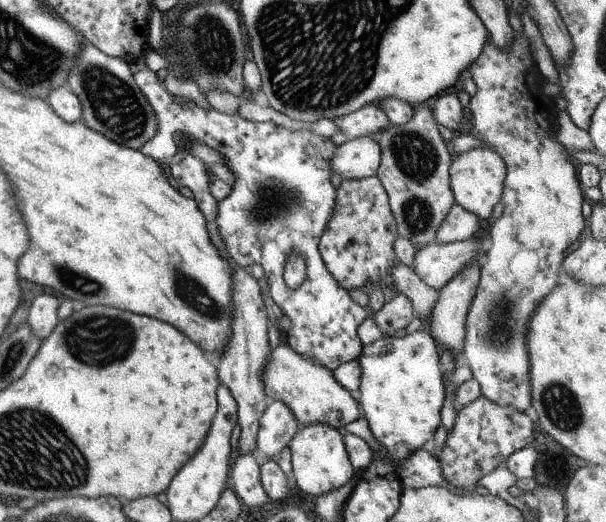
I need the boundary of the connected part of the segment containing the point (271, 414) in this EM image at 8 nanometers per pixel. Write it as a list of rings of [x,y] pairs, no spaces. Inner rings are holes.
[[[271,400],[258,420],[256,449],[271,458],[280,452],[299,429],[299,422],[287,405],[280,400]]]

